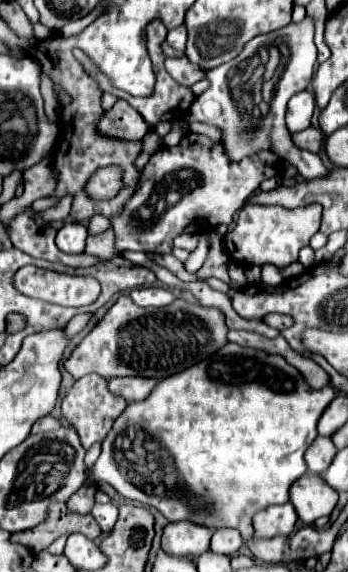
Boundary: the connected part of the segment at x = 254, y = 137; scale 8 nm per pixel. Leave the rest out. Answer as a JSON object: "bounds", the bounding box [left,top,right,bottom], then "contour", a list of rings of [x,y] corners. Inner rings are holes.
{"bounds":[186,16,328,180],"contour":[[[310,16],[300,22],[290,22],[282,30],[256,36],[234,60],[208,72],[210,88],[194,100],[186,122],[206,122],[222,128],[222,144],[232,160],[242,160],[258,150],[274,150],[286,162],[294,164],[306,180],[324,178],[328,168],[320,156],[296,148],[284,122],[288,100],[300,90],[306,90],[314,74],[314,64],[314,20]]]}

